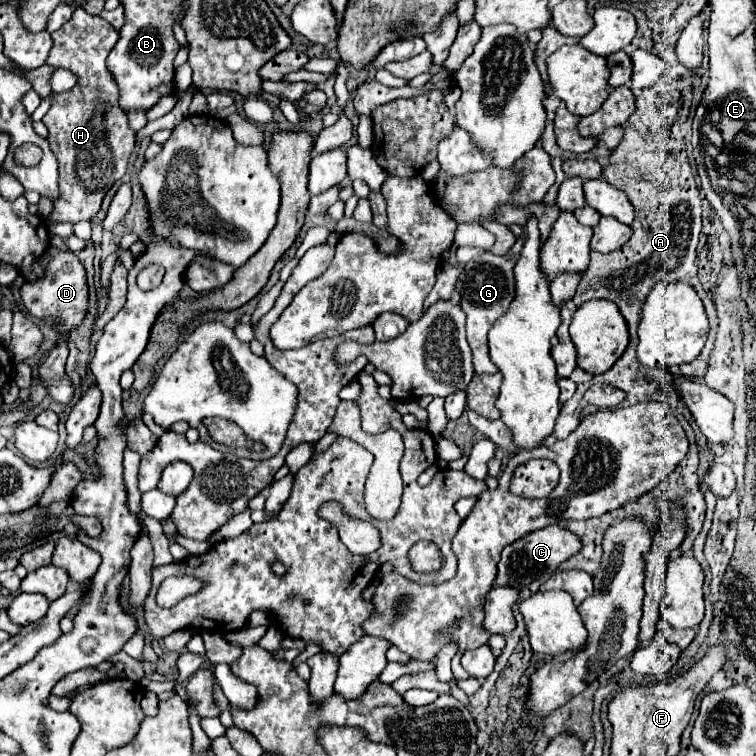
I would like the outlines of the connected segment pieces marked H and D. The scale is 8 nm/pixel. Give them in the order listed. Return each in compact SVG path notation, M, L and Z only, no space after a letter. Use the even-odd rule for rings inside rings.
M76 8L72 18L52 34L54 46L48 62L54 68L68 68L78 76L78 84L62 94L52 96L52 106L44 116L44 124L50 130L50 150L58 160L60 172L60 196L54 200L54 210L46 222L80 222L90 220L102 204L110 186L126 172L128 158L134 150L134 130L128 126L128 118L118 106L118 86L106 66L106 58L118 42L118 30L102 16L88 14L84 8Z
M48 250L48 252L54 254L54 258L50 260L50 264L46 268L44 278L36 284L24 284L20 288L20 296L22 296L22 302L24 302L26 310L30 312L30 316L34 316L38 320L52 318L56 332L68 334L72 328L82 324L82 320L88 314L86 268L80 262L80 258L72 252L58 252L58 250Z

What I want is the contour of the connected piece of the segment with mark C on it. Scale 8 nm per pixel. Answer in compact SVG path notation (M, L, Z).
M550 524L542 530L530 532L524 538L516 540L514 544L506 546L502 550L502 558L498 562L498 576L496 576L496 586L512 586L512 588L522 588L534 580L548 580L560 570L560 564L572 558L582 550L582 540L570 532L568 528L560 524Z

